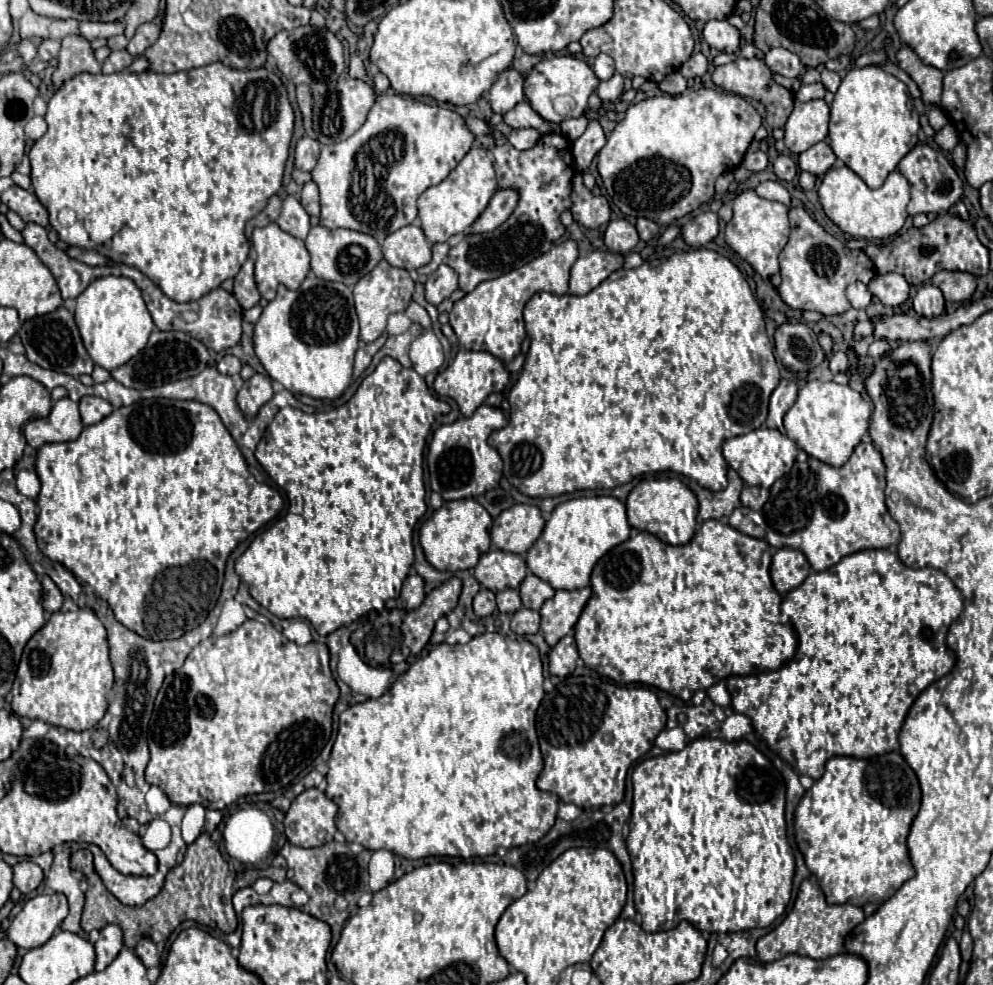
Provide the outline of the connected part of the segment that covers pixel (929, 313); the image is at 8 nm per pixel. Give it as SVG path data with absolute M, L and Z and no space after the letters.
M926 283L914 297L914 311L920 317L938 317L944 311L944 295L938 287Z

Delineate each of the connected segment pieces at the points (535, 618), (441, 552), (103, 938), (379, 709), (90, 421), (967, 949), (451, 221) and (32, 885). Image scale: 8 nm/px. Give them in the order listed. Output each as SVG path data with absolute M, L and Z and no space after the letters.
M518 609L514 615L512 615L512 621L510 621L510 629L516 633L516 635L528 635L528 633L538 633L538 627L540 627L540 613L538 611L532 611L532 609Z
M476 499L446 501L438 511L428 517L420 527L420 545L428 563L438 571L464 571L472 569L480 555L490 551L490 525L492 517Z
M106 925L100 929L100 939L94 943L96 951L96 969L106 969L110 961L122 949L122 929L118 925Z
M482 633L472 637L466 645L436 645L424 659L418 659L406 673L402 673L392 687L378 699L368 699L364 703L356 703L340 713L338 735L328 759L328 787L326 797L330 797L338 805L336 827L346 837L348 843L358 843L370 851L388 849L406 859L422 859L422 857L484 857L494 853L496 847L520 847L532 841L542 839L548 829L556 821L560 799L556 793L546 793L536 787L536 779L542 771L542 755L538 747L536 735L536 709L544 697L542 689L542 661L538 649L522 639L508 639L500 633Z
M88 395L88 397L82 397L78 405L80 405L80 417L84 425L94 425L112 413L112 405L102 397Z
M964 929L962 939L960 939L960 953L962 953L962 961L968 963L972 957L972 937L968 933L968 929Z
M472 147L444 181L428 187L418 197L418 217L422 221L422 231L426 239L430 243L438 243L438 241L448 241L450 235L466 233L470 225L486 209L490 197L496 193L496 187L498 183L496 183L492 153L480 147Z
M22 861L22 863L16 863L12 867L14 871L14 887L18 887L22 891L22 895L30 895L34 893L34 889L42 883L44 879L44 873L42 869L36 865L36 863L30 863L30 861Z

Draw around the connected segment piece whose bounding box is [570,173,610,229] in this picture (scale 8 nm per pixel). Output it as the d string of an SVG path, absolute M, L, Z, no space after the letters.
M576 173L574 177L574 191L572 191L572 215L574 221L596 229L600 225L606 225L610 221L610 205L604 197L594 197L582 183L582 175Z

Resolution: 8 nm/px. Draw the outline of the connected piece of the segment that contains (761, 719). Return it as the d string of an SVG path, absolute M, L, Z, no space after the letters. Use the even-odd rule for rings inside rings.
M864 549L864 551L858 551L858 553L846 555L846 557L842 557L842 561L838 565L832 565L828 571L810 573L810 577L806 577L806 581L802 585L798 585L798 589L792 589L790 593L784 595L782 613L790 619L790 623L794 625L794 631L798 635L798 655L792 661L788 661L784 667L780 667L778 671L764 671L764 673L756 673L756 675L746 675L746 677L738 677L738 675L728 677L726 679L726 687L728 687L730 697L732 697L732 709L736 713L748 715L752 719L752 727L756 729L758 735L762 735L762 739L768 743L768 747L774 753L778 753L784 761L788 761L794 769L798 769L800 775L808 775L812 779L822 777L824 763L830 757L836 757L836 755L870 757L870 755L880 755L880 753L898 749L898 733L900 733L902 721L904 721L910 705L914 703L914 699L930 683L934 683L936 679L944 677L956 663L954 653L946 647L946 633L948 633L950 623L962 611L964 611L962 593L938 569L932 569L932 567L924 567L924 569L904 567L900 563L900 559L894 553L886 551L886 549ZM804 657L812 659L812 667L810 669L808 669L808 665L800 665L800 661Z

